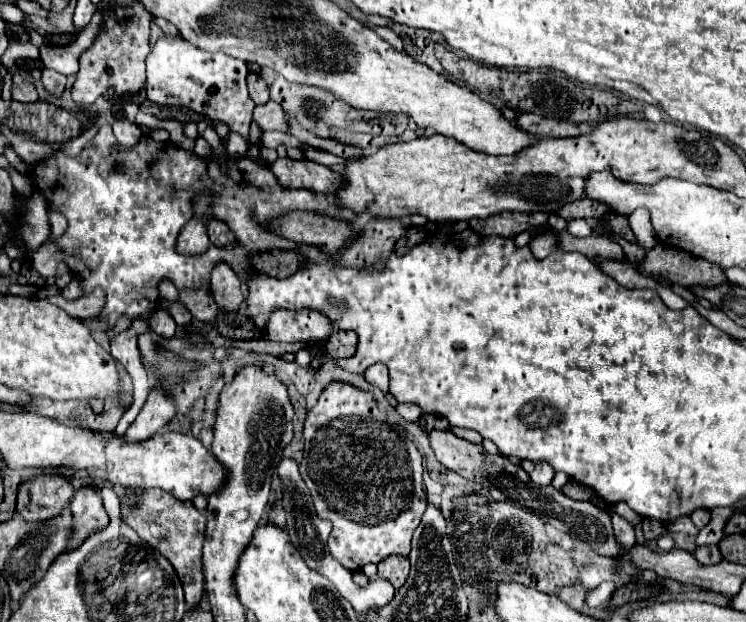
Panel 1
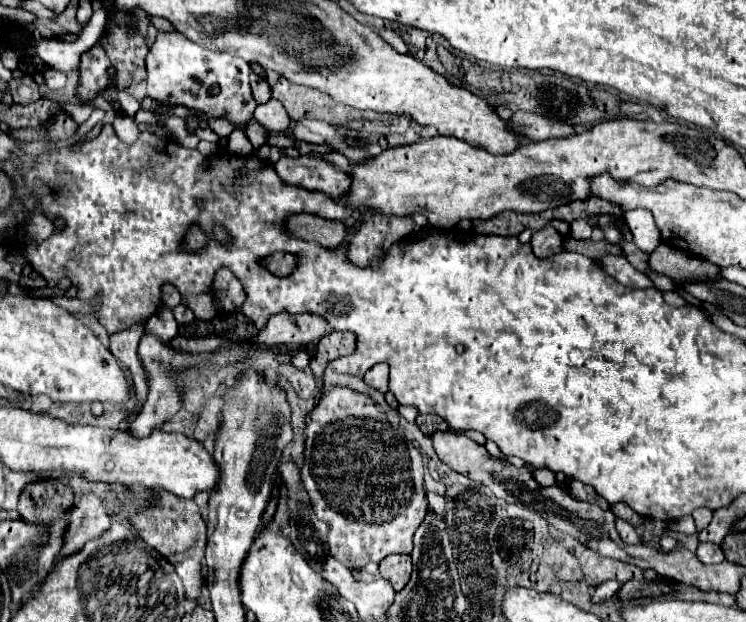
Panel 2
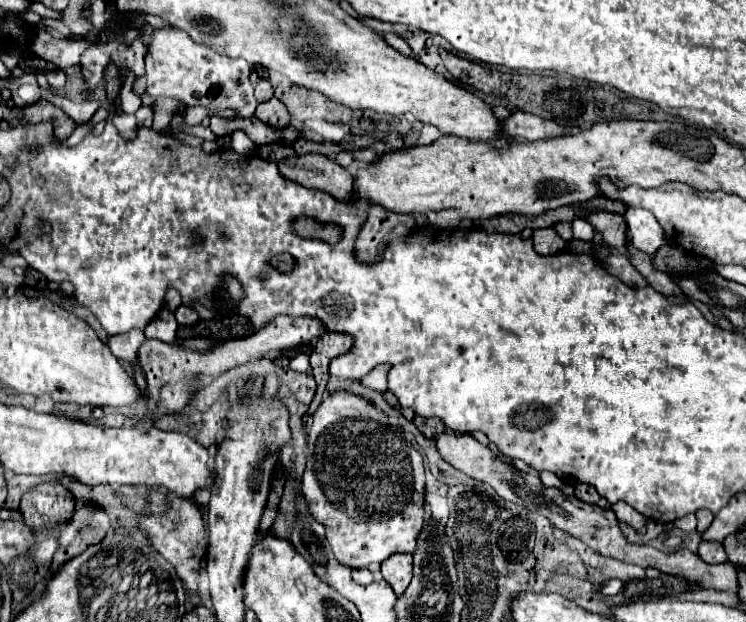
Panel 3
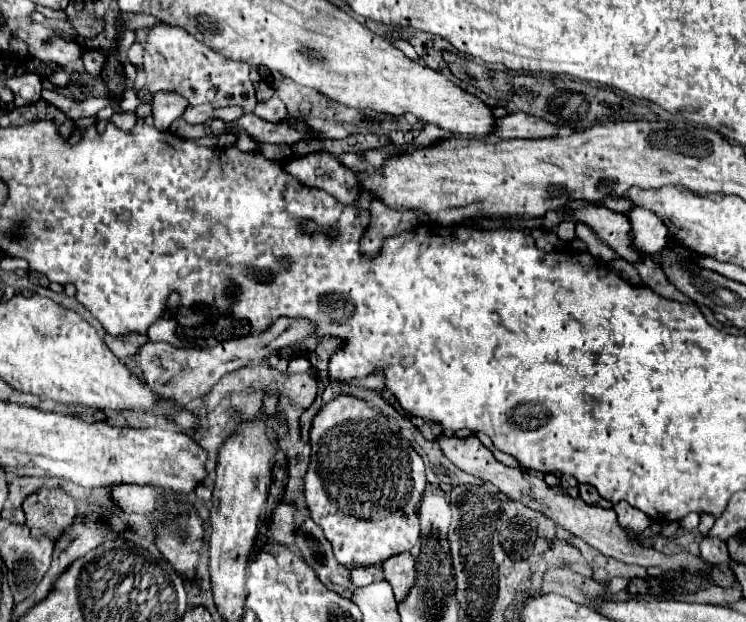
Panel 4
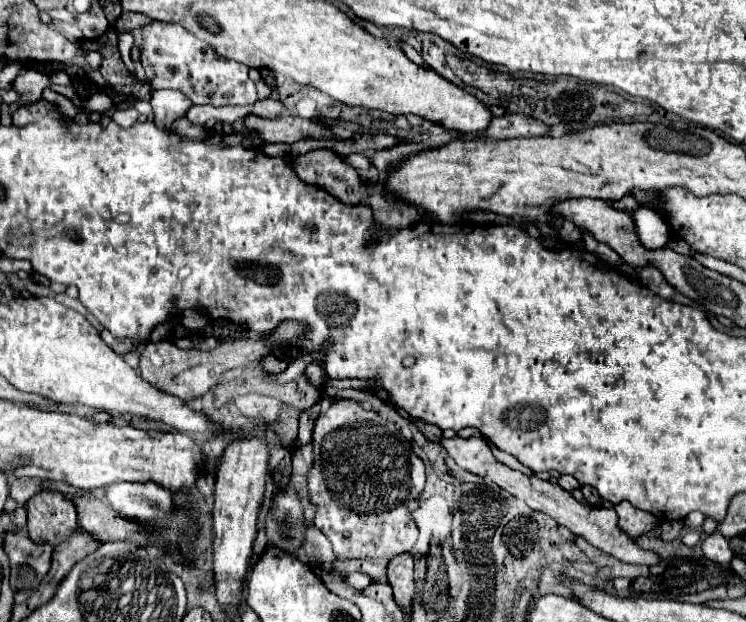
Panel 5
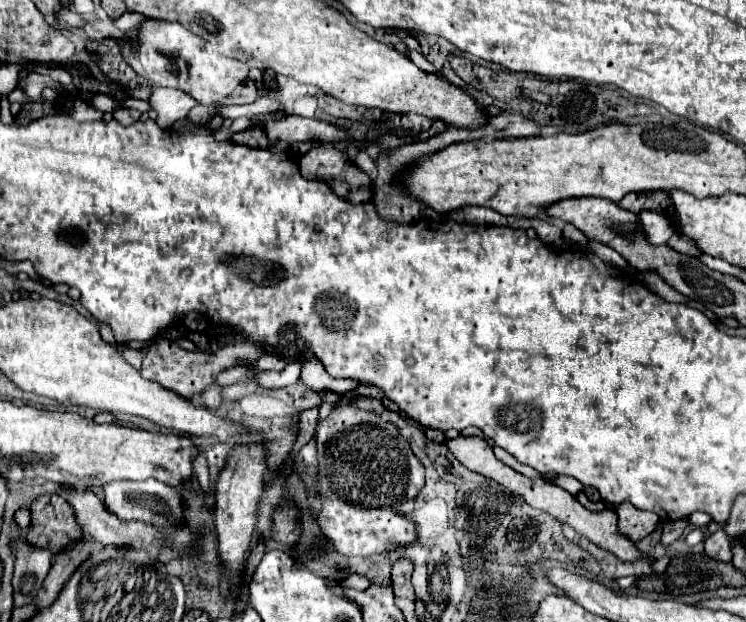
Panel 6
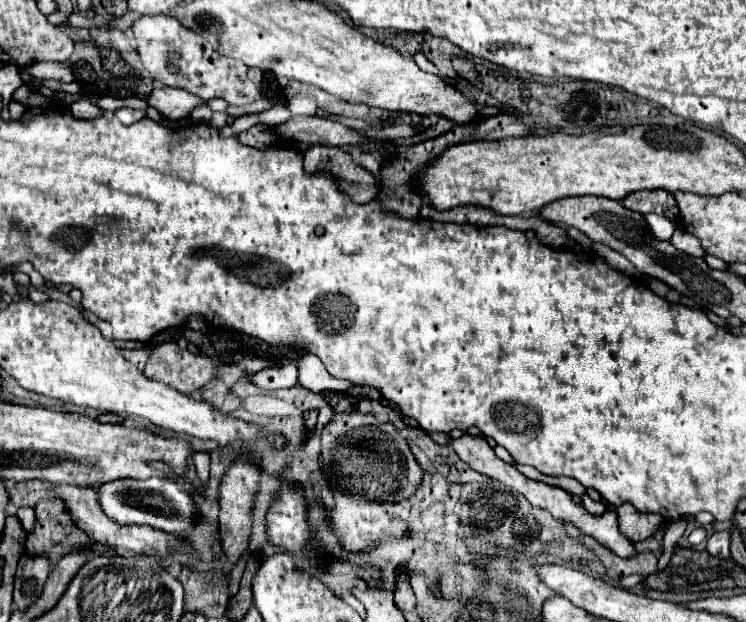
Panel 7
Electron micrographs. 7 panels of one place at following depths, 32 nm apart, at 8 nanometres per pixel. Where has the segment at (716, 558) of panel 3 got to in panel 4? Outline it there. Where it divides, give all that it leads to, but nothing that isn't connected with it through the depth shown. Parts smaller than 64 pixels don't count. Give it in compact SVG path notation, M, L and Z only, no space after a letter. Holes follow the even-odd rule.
M704 538L700 542L700 558L708 564L728 564L730 556L726 552L726 542L718 538Z

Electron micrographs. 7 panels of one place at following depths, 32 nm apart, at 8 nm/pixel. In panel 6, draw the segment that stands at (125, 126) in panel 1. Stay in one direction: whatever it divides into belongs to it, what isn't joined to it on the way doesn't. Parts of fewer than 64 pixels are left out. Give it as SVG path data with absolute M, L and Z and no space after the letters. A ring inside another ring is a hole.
M118 108L118 110L114 110L114 118L122 126L130 126L130 124L134 124L140 118L140 112L138 110L132 110L132 108Z

